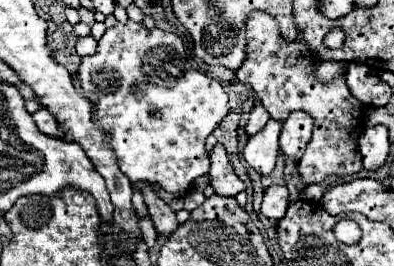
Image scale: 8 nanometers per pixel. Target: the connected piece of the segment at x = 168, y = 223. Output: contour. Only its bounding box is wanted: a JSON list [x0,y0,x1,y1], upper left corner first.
[143,184,179,238]

